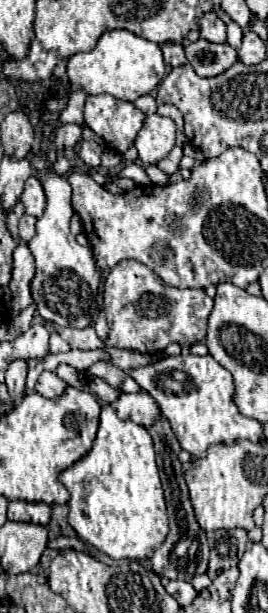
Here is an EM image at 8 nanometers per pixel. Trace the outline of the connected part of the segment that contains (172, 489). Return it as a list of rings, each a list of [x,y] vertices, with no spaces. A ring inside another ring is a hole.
[[[161,415],[157,425],[153,425],[153,429],[149,429],[153,441],[155,441],[155,451],[157,451],[157,467],[159,467],[159,475],[161,475],[161,483],[163,483],[163,491],[165,491],[165,501],[167,501],[167,519],[169,519],[169,535],[163,541],[163,545],[159,549],[155,549],[153,557],[151,557],[151,565],[153,571],[163,577],[163,579],[181,579],[181,581],[191,581],[195,575],[201,575],[207,571],[207,561],[209,561],[209,545],[207,545],[207,537],[205,531],[199,527],[197,519],[195,519],[195,511],[189,499],[189,491],[183,479],[183,469],[181,463],[177,459],[181,447],[169,427],[169,423],[165,421],[165,417]]]

